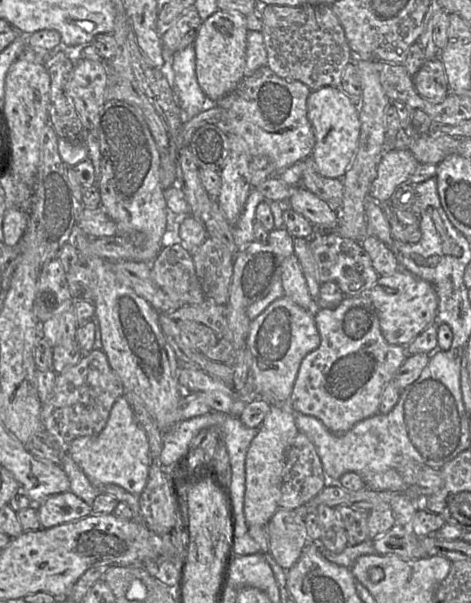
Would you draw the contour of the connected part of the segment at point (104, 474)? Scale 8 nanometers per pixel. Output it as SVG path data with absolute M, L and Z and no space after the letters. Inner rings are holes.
M123 397L114 403L105 428L97 435L71 441L67 445L67 454L95 487L115 484L136 495L146 487L153 464L147 436L136 423L131 406Z

